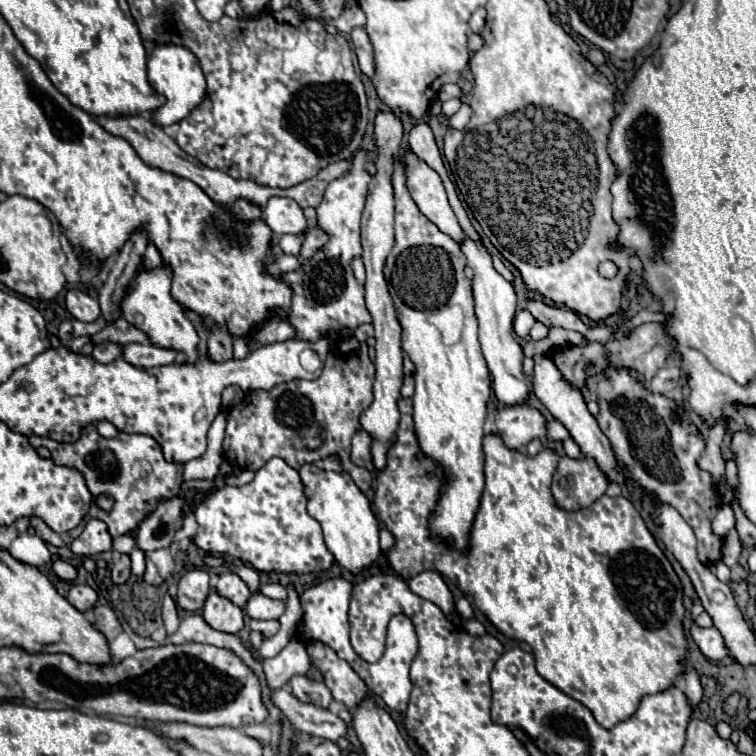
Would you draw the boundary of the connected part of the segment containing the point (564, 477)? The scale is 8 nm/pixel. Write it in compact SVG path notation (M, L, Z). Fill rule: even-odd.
M563 454L553 476L551 492L559 508L575 512L589 508L605 494L607 486L609 482L605 480L605 474L593 464L593 460L571 460Z

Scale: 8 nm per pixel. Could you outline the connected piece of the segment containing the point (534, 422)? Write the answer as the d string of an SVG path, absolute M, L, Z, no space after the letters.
M509 406L495 414L497 434L511 450L523 450L531 440L545 436L545 416L533 406Z

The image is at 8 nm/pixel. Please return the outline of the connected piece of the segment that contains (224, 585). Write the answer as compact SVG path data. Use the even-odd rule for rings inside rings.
M221 574L221 576L217 576L217 580L215 580L215 590L217 590L223 598L231 600L231 602L233 602L235 606L239 606L239 608L243 608L243 606L247 604L249 596L251 596L247 584L245 584L237 574Z

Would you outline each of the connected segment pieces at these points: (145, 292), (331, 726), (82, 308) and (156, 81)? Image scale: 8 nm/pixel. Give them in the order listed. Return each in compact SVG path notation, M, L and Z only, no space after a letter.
M161 266L157 270L141 272L133 282L127 298L121 302L121 316L133 324L137 330L145 332L155 348L183 352L187 364L195 364L199 358L199 334L189 318L185 318L183 308L171 298L171 272Z
M273 690L271 702L301 732L309 732L329 740L339 740L349 730L349 726L337 714L317 708L313 704L301 704L289 690Z
M67 290L67 296L65 296L65 304L67 304L67 310L77 316L77 320L81 322L93 322L101 310L99 310L99 302L95 298L91 298L87 292L83 290Z
M179 44L157 46L147 60L147 76L149 76L149 84L153 86L153 90L167 98L167 104L163 108L159 108L157 112L153 112L155 120L163 126L181 122L205 98L207 80L205 80L205 74L201 70L201 64L191 50L187 50Z

